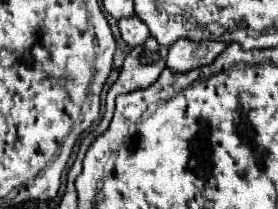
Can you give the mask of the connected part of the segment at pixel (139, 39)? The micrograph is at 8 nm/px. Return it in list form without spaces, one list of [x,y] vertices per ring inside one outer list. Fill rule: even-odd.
[[[136,16],[134,18],[124,18],[122,22],[118,22],[118,28],[120,28],[120,34],[124,38],[124,42],[128,46],[142,46],[142,42],[146,42],[146,38],[150,36],[148,32],[148,26],[138,20]]]

